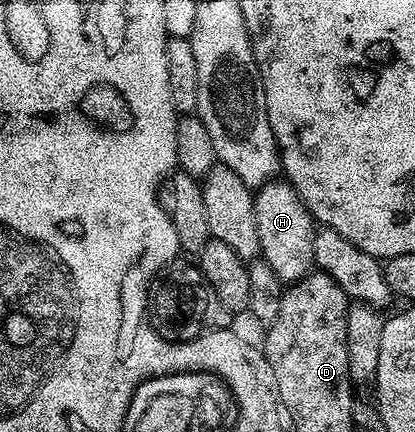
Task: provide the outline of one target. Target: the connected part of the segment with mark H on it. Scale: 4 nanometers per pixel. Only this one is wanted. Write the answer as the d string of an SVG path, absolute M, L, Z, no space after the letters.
M268 179L254 190L259 253L262 260L273 267L280 281L294 283L312 272L315 265L313 239L317 225L291 182L286 179L277 180Z

